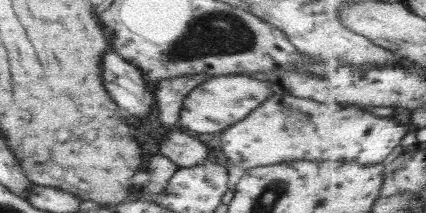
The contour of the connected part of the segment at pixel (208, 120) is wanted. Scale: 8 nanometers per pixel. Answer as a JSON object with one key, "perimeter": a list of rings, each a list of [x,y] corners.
{"perimeter":[[[243,75],[211,77],[211,81],[193,89],[185,97],[180,109],[178,124],[197,133],[217,133],[233,126],[257,108],[259,103],[265,102],[274,95],[269,85],[263,83],[264,77],[257,77],[257,79],[243,77]]]}

